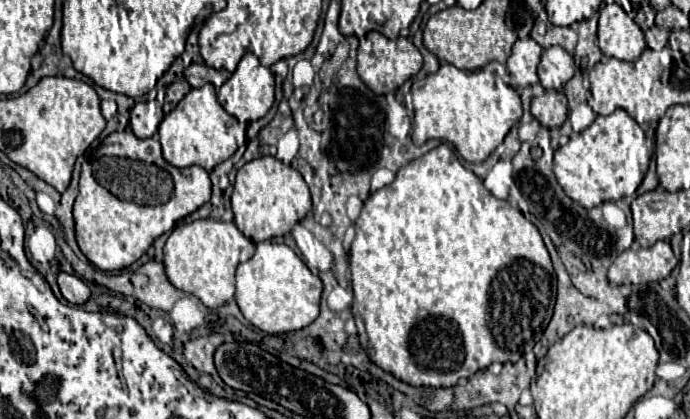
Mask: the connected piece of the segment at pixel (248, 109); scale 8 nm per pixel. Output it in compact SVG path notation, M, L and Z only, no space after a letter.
M245 54L237 66L237 70L231 74L231 78L221 86L217 100L219 104L231 114L235 116L239 122L255 122L259 118L263 118L269 108L273 106L273 96L275 92L275 78L273 72L265 66L259 64L259 60L253 54Z

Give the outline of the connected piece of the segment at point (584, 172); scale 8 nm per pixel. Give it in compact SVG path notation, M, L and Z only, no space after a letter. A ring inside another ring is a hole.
M621 108L609 116L597 116L589 128L573 134L565 146L555 150L553 160L553 172L565 194L587 210L607 200L615 202L623 196L631 196L639 188L647 166L649 150L645 146L645 132Z

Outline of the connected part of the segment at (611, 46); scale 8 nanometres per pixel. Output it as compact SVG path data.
M605 4L599 16L599 48L605 56L633 62L647 48L643 30L619 4Z

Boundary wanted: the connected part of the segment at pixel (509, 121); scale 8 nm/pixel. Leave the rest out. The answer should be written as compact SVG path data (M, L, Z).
M492 61L479 70L459 70L453 64L441 64L435 74L423 80L413 80L414 116L411 139L417 146L431 138L449 142L467 162L483 162L521 120L523 108L515 88L505 84L497 73L506 66Z

